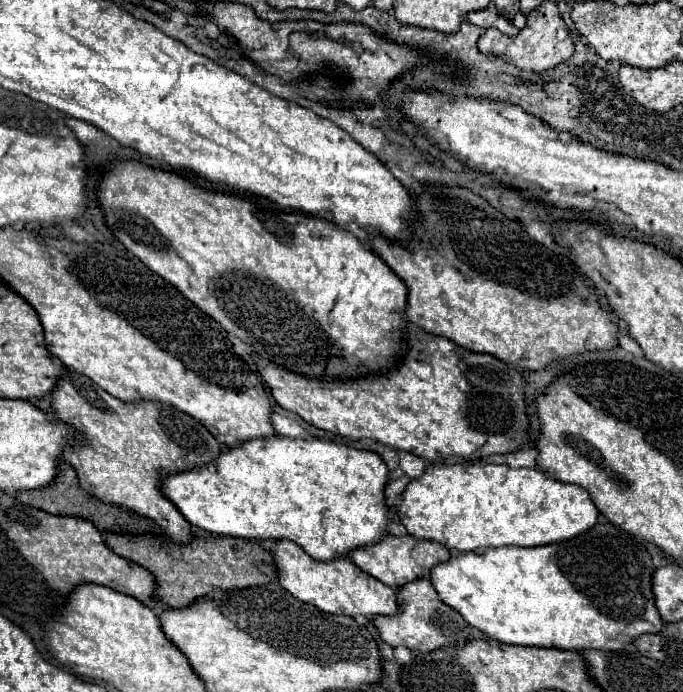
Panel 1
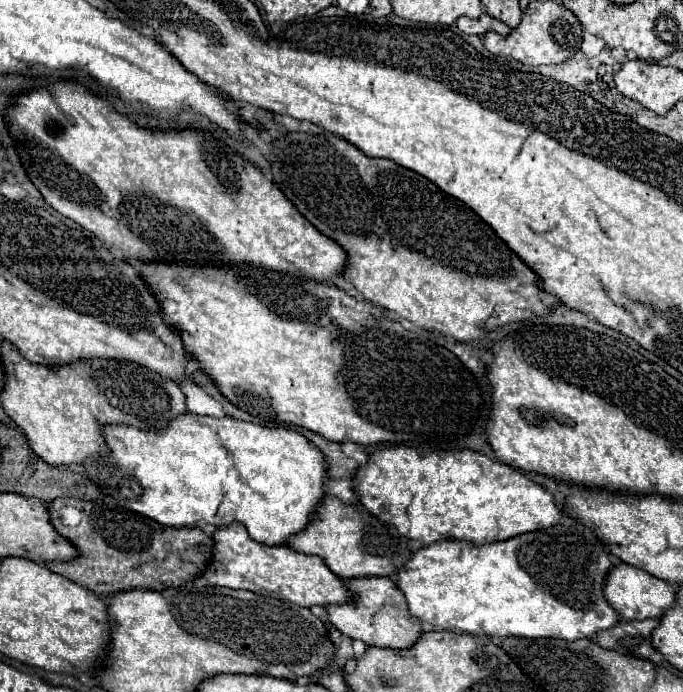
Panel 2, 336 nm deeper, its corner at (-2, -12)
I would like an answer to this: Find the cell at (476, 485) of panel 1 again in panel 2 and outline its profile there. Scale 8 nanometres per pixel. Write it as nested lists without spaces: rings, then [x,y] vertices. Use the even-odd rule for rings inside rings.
[[[394,444],[394,446],[386,446],[386,448],[376,448],[370,452],[368,462],[362,464],[356,470],[354,476],[354,492],[358,494],[358,502],[370,510],[376,518],[380,518],[386,524],[392,524],[402,536],[408,536],[410,540],[416,540],[420,544],[432,544],[438,540],[466,540],[472,544],[490,544],[490,542],[500,542],[500,540],[508,540],[512,536],[524,534],[524,532],[534,532],[534,530],[542,530],[542,528],[550,528],[554,524],[558,524],[560,520],[560,510],[554,504],[554,498],[536,482],[532,482],[530,478],[526,478],[522,472],[518,472],[512,466],[506,466],[498,460],[490,460],[488,456],[474,452],[474,450],[446,450],[446,452],[426,452],[426,454],[418,454],[416,448],[404,446],[404,444]]]

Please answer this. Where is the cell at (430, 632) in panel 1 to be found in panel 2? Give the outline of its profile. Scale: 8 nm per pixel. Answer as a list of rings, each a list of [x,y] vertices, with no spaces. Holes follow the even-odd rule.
[[[382,576],[350,578],[346,580],[346,588],[352,596],[350,602],[326,606],[326,616],[328,622],[334,624],[348,638],[358,638],[368,646],[402,650],[402,648],[410,648],[410,644],[414,644],[414,640],[422,634],[420,622],[410,616],[408,604],[404,596],[398,592],[394,580]]]

